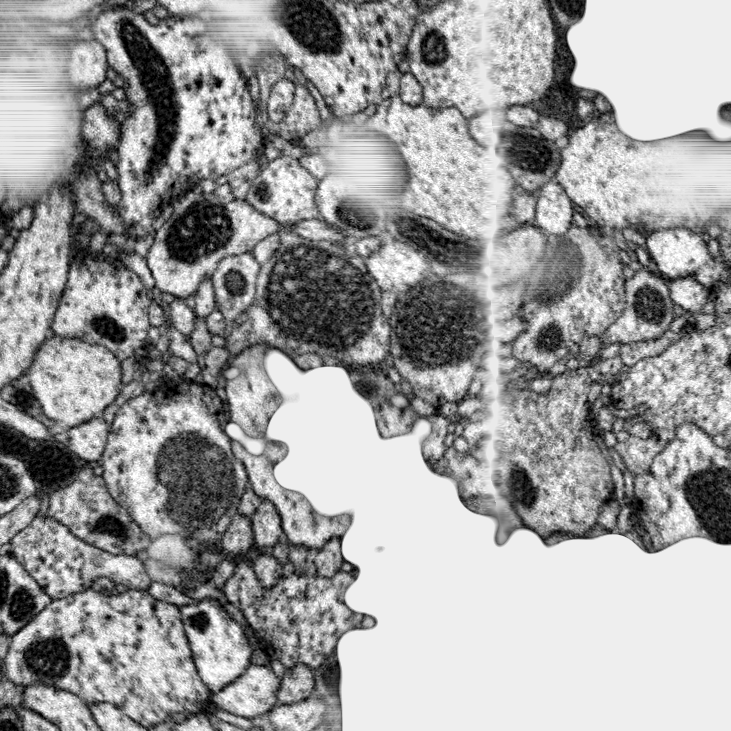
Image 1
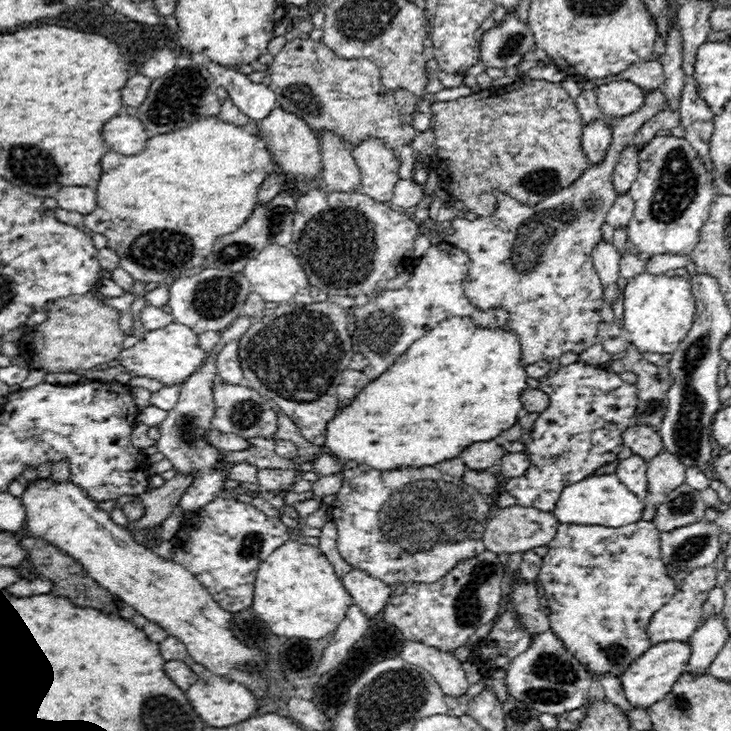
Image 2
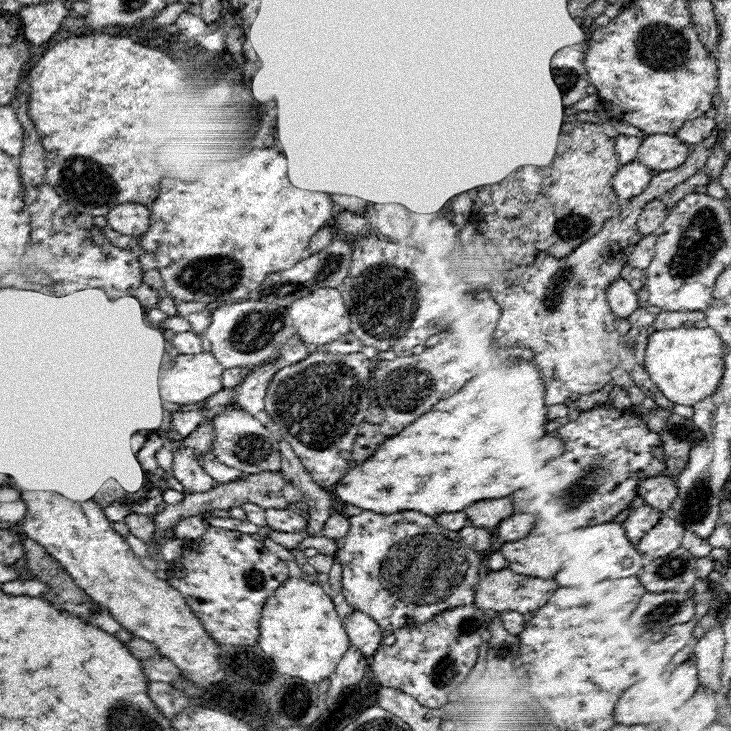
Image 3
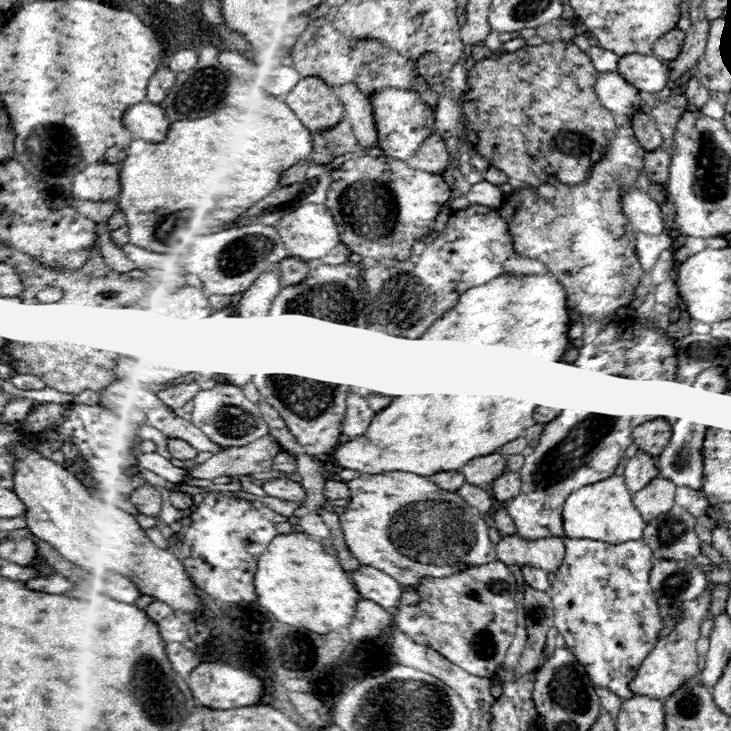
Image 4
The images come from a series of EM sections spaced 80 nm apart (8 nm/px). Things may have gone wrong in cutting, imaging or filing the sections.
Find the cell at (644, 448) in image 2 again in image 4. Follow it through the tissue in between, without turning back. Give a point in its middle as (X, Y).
(653, 437)

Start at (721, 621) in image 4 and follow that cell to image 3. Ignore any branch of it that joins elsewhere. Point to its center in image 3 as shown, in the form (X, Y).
(681, 687)

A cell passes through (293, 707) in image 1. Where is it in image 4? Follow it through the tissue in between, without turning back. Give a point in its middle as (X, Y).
(657, 498)

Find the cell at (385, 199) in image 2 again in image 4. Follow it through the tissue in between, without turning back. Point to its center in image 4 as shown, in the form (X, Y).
(403, 122)

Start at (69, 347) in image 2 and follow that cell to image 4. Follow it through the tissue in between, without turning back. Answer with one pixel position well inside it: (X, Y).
(78, 358)

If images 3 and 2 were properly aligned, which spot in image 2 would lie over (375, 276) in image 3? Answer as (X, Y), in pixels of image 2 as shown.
(324, 222)

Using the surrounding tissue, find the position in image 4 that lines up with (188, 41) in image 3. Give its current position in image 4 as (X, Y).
(156, 5)

